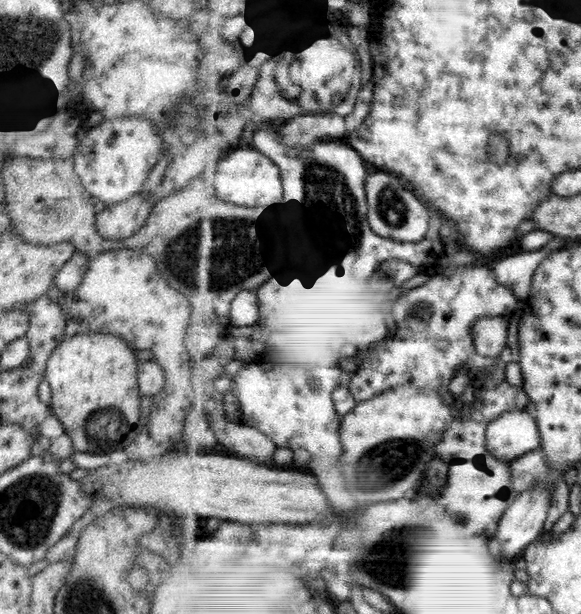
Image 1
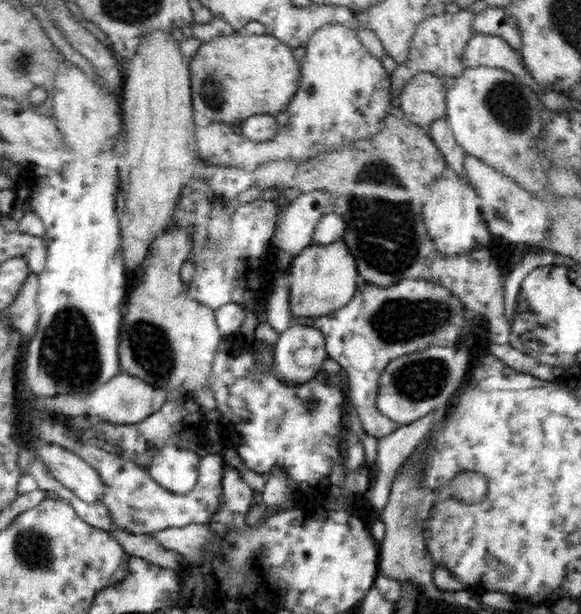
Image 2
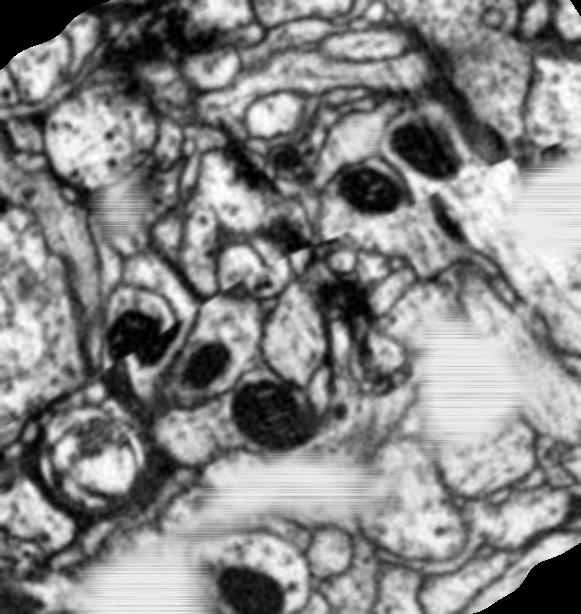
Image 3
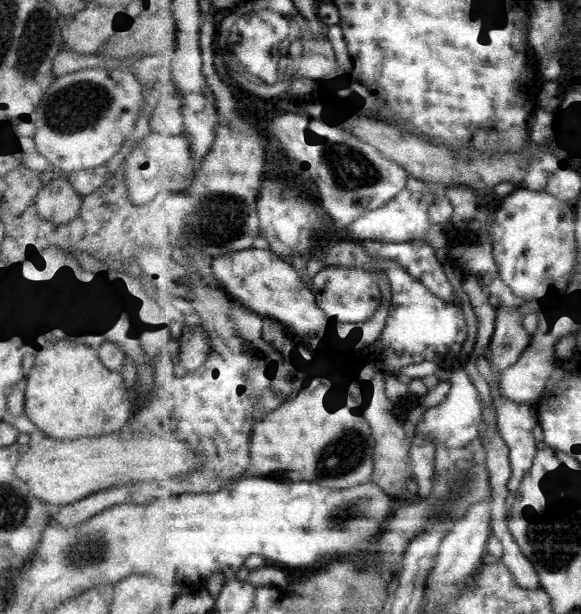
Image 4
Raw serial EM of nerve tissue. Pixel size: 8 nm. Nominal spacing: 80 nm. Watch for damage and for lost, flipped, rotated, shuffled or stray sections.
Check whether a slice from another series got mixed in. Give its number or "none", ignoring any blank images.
none

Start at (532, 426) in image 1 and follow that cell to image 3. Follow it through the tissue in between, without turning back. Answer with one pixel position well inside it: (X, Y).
(269, 114)

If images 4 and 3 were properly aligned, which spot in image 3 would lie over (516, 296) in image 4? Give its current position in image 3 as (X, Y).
(151, 127)

